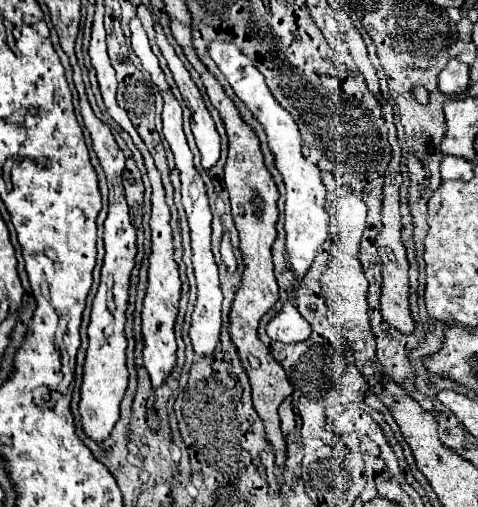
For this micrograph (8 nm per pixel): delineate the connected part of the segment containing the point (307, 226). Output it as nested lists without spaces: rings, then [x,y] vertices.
[[[211,43],[209,53],[223,71],[223,75],[227,77],[227,81],[231,83],[237,97],[245,101],[245,105],[253,111],[253,115],[263,123],[267,131],[269,147],[275,153],[277,169],[281,171],[287,187],[287,201],[285,201],[285,231],[287,231],[287,255],[289,255],[287,261],[291,269],[301,277],[313,263],[319,247],[323,247],[325,241],[329,239],[327,187],[321,181],[321,171],[317,165],[309,163],[301,155],[301,135],[293,117],[273,99],[263,81],[263,75],[253,67],[253,63],[231,43]]]

